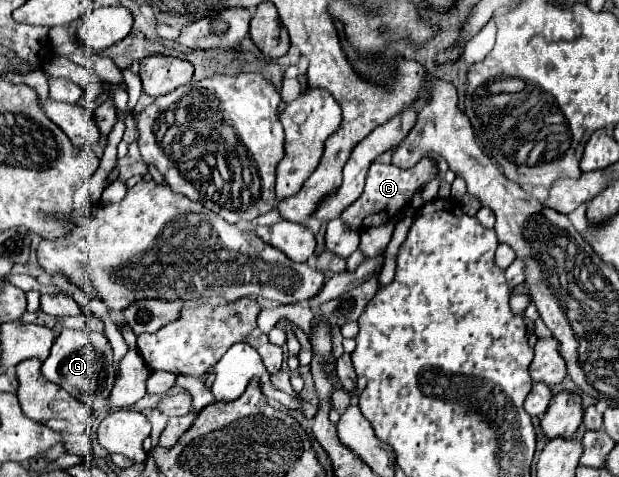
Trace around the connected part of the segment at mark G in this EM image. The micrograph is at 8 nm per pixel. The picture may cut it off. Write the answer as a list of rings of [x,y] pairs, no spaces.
[[[63,328],[53,344],[49,358],[43,362],[41,372],[45,374],[47,380],[59,384],[61,388],[71,392],[81,402],[103,400],[109,396],[113,380],[115,380],[111,344],[103,332]]]

